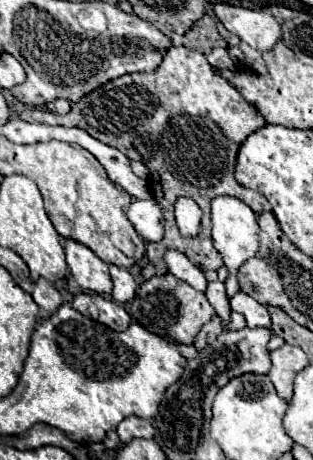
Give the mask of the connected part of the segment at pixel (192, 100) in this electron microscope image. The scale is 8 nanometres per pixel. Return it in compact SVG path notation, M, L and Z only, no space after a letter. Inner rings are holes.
M172 46L166 52L166 58L162 60L162 64L158 66L158 70L150 72L150 74L126 74L120 76L116 80L110 80L108 84L96 88L94 92L82 96L80 102L72 104L72 110L66 116L60 116L56 112L50 110L38 110L38 108L28 108L24 110L20 116L20 120L24 122L34 122L34 124L48 124L48 126L74 126L74 128L82 128L86 130L90 136L94 136L96 140L122 150L130 160L136 160L136 152L142 158L142 162L150 168L150 184L152 184L152 194L156 198L156 202L162 206L162 214L165 219L164 238L156 244L148 244L148 260L156 266L156 274L166 274L166 264L162 260L162 254L166 248L172 250L180 250L184 252L190 262L194 262L194 266L198 266L200 270L218 270L222 266L222 256L220 252L214 248L212 244L212 236L210 236L210 200L226 194L226 196L234 196L240 198L242 202L246 202L256 214L270 210L268 200L250 190L240 186L234 180L234 168L236 168L236 156L240 150L240 144L258 128L262 128L266 124L266 120L262 118L262 114L244 100L244 96L226 80L222 78L210 64L206 58L202 58L200 52L188 50L184 46ZM188 196L194 198L196 204L200 206L202 214L202 222L200 222L200 234L194 238L184 238L176 226L174 220L174 204L178 198Z

